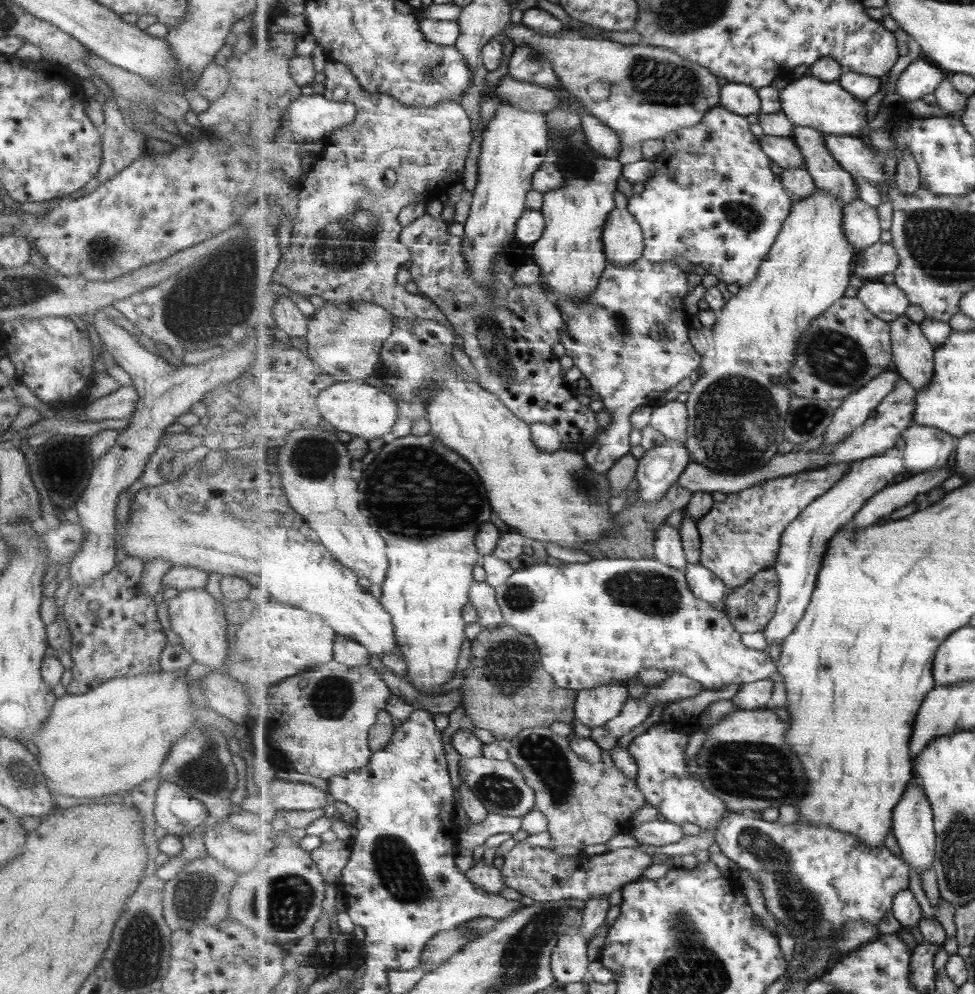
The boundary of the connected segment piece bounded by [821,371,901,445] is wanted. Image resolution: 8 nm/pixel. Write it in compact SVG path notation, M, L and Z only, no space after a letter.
M887 371L876 376L864 389L857 390L845 398L836 409L834 419L824 434L824 442L821 445L835 444L864 426L871 418L871 412L896 389L900 380L899 372Z

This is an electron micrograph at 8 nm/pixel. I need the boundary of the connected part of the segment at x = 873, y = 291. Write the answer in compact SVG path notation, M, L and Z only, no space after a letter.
M881 280L865 282L863 288L859 289L857 297L873 314L885 319L885 322L905 315L911 305L907 293L900 286L895 283L884 284Z

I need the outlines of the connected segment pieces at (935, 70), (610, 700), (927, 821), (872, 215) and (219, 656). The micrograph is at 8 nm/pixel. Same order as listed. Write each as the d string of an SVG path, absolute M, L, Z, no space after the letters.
M926 58L917 59L909 63L908 67L902 72L898 80L897 93L903 102L921 100L927 94L934 94L937 88L939 88L939 85L949 77L950 75L946 71L937 66L937 64L934 64L931 60L927 60Z
M627 685L600 686L578 691L576 698L576 722L593 729L603 726L621 715L630 699Z
M915 777L910 781L907 792L897 804L893 820L892 830L900 846L900 856L909 863L910 868L918 872L922 880L924 872L936 862L936 822L932 802Z
M857 199L844 206L844 231L855 250L871 247L881 240L881 222L875 207Z
M204 589L183 590L174 598L167 600L170 630L179 636L179 647L193 662L203 664L212 671L220 670L227 658L229 645L225 639L224 605L219 604Z

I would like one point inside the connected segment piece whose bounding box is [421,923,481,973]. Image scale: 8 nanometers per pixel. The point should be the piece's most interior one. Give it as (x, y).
(445, 944)

